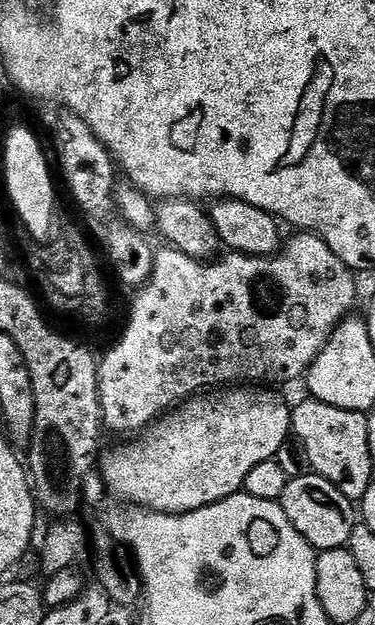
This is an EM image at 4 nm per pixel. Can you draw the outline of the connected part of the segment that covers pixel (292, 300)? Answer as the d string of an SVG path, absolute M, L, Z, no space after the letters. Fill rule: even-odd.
M300 232L296 234L296 237L293 238L292 241L285 243L283 247L281 247L280 251L276 253L275 256L237 256L235 254L224 254L219 258L211 261L205 262L203 260L195 260L194 258L190 258L186 254L182 254L174 247L164 246L164 249L159 249L156 252L156 261L154 262L154 266L152 267L152 272L148 275L147 280L144 281L142 287L135 293L136 296L132 300L132 313L128 316L128 325L124 328L124 333L120 336L120 341L117 342L116 345L113 346L112 349L109 350L108 353L105 354L104 360L99 361L98 364L98 379L100 381L100 414L102 417L102 424L105 429L108 428L112 432L132 432L128 434L136 434L141 430L148 427L149 424L160 419L161 416L165 415L169 410L181 405L185 400L203 393L205 390L216 390L221 386L236 386L243 382L248 386L280 386L276 384L292 384L296 379L307 377L308 368L314 361L318 358L318 354L320 351L326 346L326 342L331 338L333 330L337 326L340 325L344 320L349 319L352 307L356 304L356 280L357 277L354 275L352 269L347 268L346 265L342 262L340 258L338 258L338 254L334 254L334 250L330 250L328 246L326 246L326 242L322 242L320 238L317 236L313 236L310 232Z

